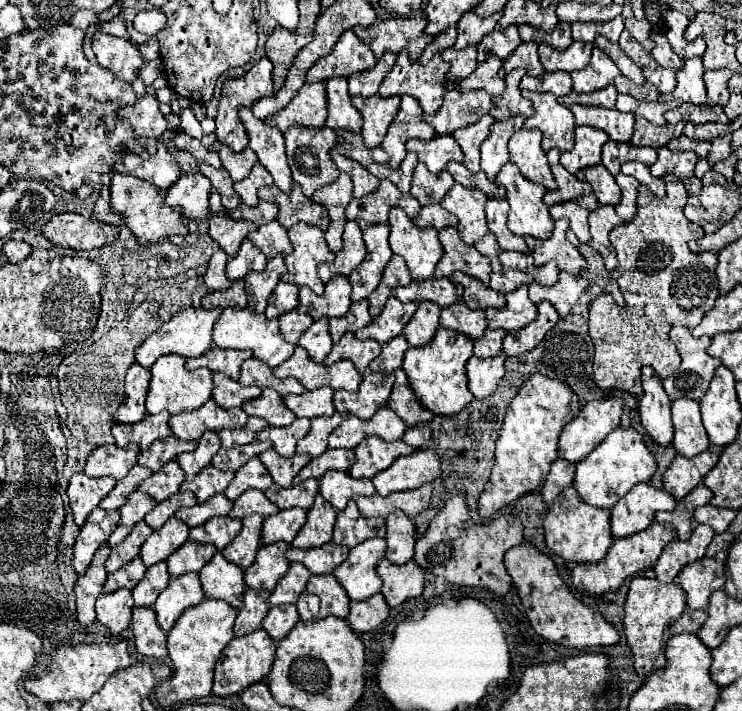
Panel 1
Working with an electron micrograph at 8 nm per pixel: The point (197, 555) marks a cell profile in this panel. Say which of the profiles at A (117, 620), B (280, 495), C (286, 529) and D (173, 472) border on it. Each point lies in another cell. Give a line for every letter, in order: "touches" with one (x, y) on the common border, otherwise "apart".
A: apart
B: apart
C: apart
D: apart

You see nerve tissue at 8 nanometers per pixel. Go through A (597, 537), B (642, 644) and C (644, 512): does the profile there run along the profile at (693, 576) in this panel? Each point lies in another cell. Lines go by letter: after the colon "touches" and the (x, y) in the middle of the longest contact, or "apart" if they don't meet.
A: apart
B: touches (683, 590)
C: apart

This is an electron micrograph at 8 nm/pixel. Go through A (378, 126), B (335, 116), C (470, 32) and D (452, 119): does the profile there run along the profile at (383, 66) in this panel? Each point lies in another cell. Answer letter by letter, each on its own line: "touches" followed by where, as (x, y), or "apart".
A: touches (364, 97)
B: touches (347, 88)
C: apart
D: apart

